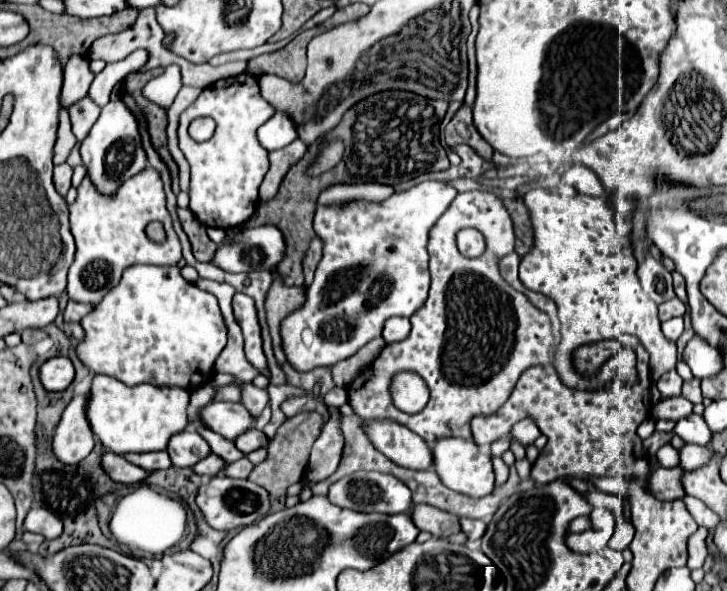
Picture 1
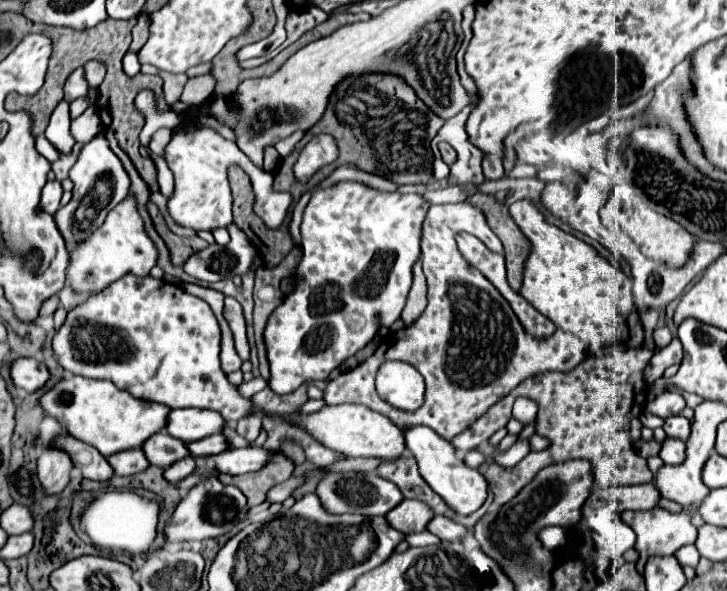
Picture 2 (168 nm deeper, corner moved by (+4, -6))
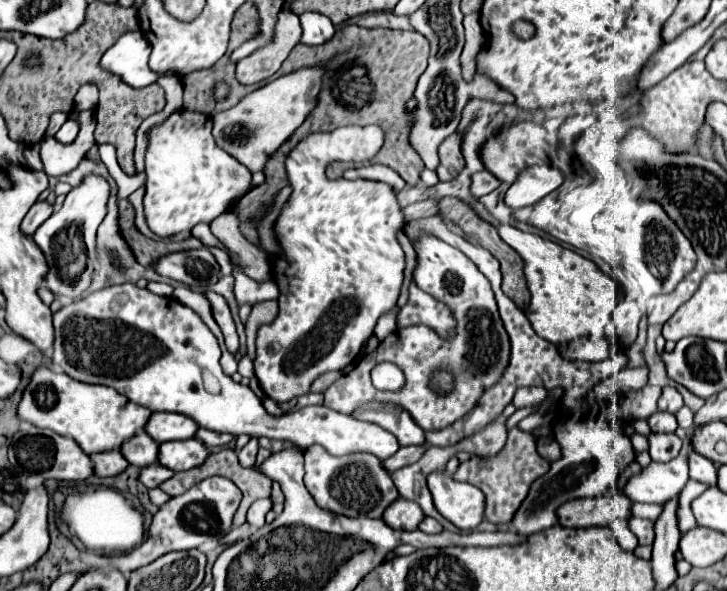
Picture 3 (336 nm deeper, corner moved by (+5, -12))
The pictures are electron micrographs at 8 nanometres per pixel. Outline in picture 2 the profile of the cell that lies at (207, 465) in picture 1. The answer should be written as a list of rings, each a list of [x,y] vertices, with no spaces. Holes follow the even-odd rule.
[[[191,456],[191,458],[183,458],[183,460],[175,462],[173,466],[169,466],[169,468],[165,470],[165,478],[167,478],[169,482],[181,482],[183,478],[187,478],[187,476],[191,476],[191,474],[195,472],[195,468],[197,468],[195,460],[197,460],[197,458]]]

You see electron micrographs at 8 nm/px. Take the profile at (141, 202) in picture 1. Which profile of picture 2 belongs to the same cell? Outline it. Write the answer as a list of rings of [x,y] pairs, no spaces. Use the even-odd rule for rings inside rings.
[[[133,194],[123,198],[107,216],[103,226],[93,230],[89,238],[77,242],[71,248],[71,264],[67,270],[69,284],[77,294],[99,294],[111,282],[119,280],[125,274],[147,276],[157,264],[159,252],[153,240],[145,232],[145,222],[137,210],[137,200]]]

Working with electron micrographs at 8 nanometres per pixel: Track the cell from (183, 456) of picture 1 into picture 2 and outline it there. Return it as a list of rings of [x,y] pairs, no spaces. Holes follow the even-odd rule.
[[[161,430],[159,434],[153,434],[143,444],[143,452],[147,454],[147,460],[159,468],[169,468],[171,464],[189,456],[187,444],[181,442],[179,438],[169,436],[165,430]]]

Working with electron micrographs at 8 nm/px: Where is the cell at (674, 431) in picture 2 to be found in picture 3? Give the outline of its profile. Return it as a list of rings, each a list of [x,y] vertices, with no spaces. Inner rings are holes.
[[[660,410],[648,418],[648,426],[652,432],[674,432],[678,428],[674,414],[660,412]]]

